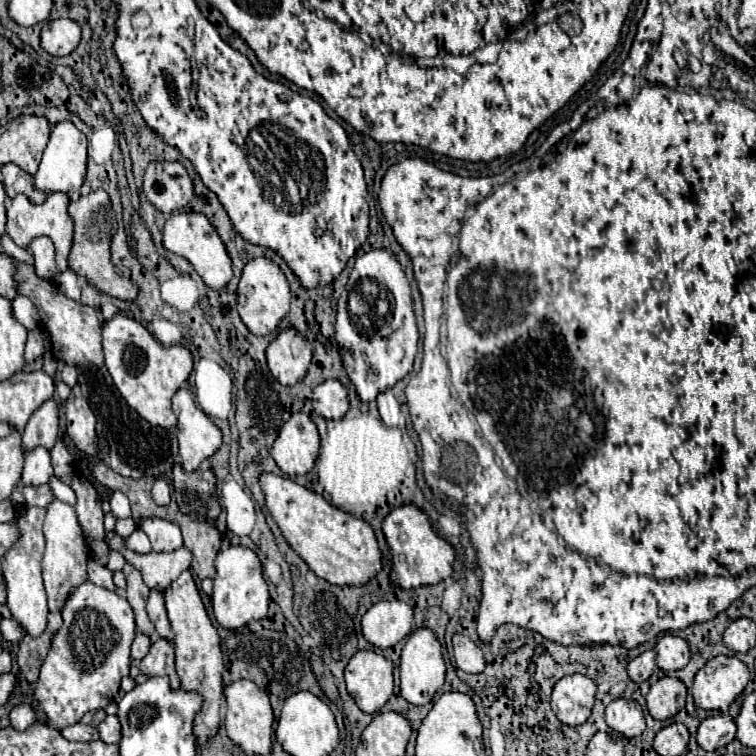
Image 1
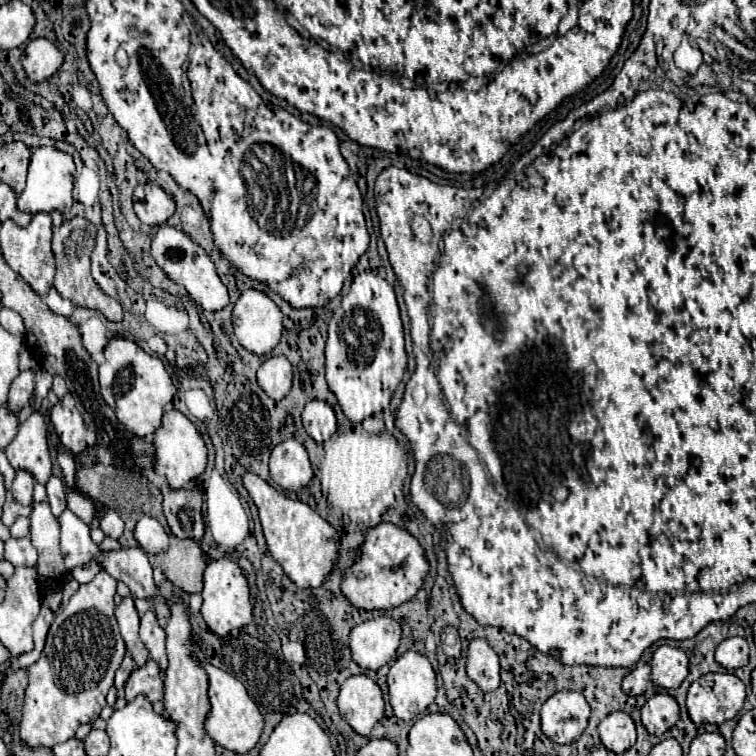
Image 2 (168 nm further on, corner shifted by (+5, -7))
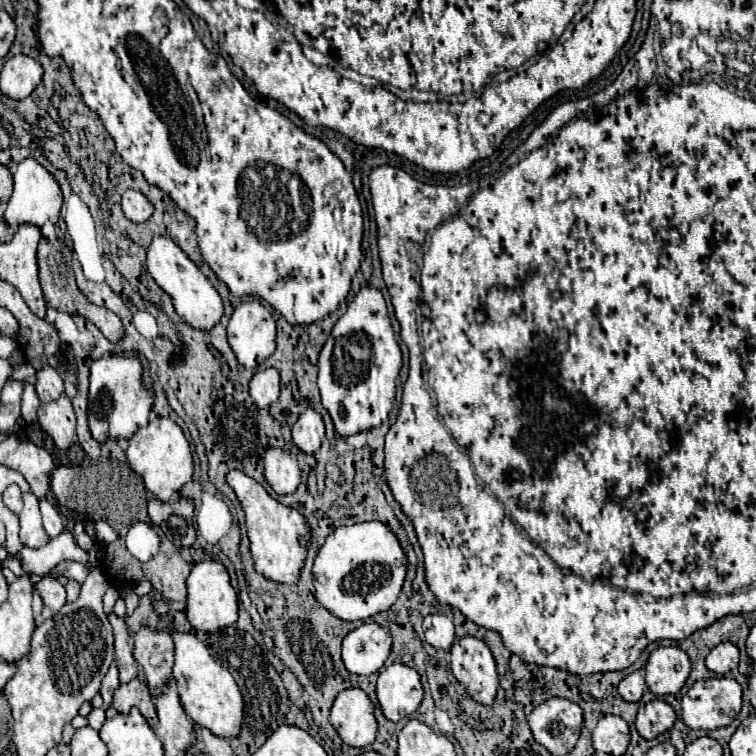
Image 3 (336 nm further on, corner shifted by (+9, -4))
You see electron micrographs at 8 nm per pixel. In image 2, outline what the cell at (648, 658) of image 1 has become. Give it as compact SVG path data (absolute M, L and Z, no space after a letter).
M641 664L635 666L625 678L623 678L623 690L629 696L637 696L643 694L651 684L651 666L649 664Z

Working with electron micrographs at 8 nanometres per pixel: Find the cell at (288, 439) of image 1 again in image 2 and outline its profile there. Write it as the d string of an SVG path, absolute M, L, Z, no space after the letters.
M287 438L273 448L269 458L269 472L271 478L285 490L307 486L313 478L309 454L305 446L295 438Z

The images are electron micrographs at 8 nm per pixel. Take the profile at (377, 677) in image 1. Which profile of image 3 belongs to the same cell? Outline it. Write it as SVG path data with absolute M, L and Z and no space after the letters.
M345 689L337 695L331 709L331 725L351 747L367 747L375 741L377 721L373 715L373 705L365 691Z

